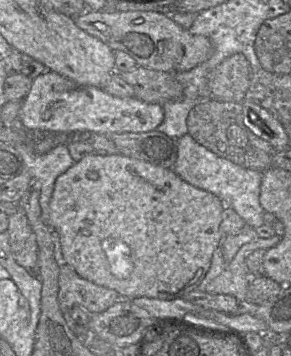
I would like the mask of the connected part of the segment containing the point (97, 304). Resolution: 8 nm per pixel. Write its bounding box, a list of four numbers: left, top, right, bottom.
[58,263,121,316]

